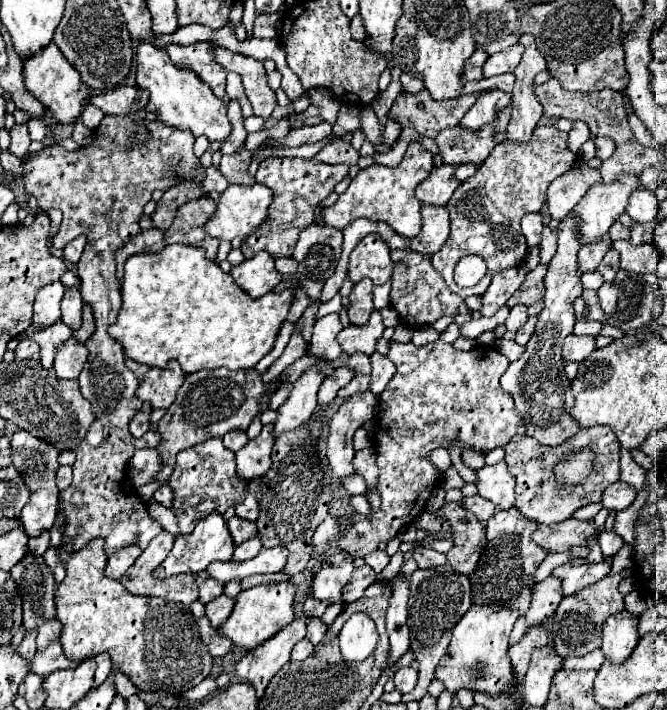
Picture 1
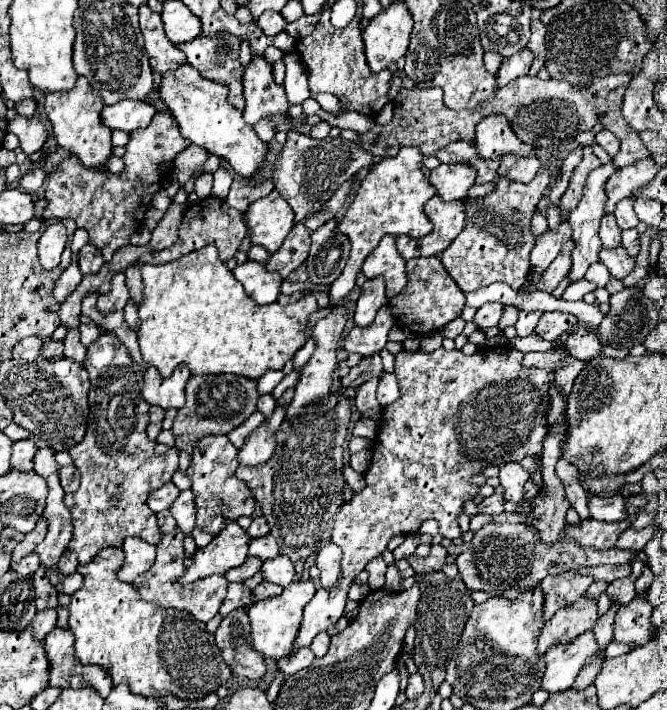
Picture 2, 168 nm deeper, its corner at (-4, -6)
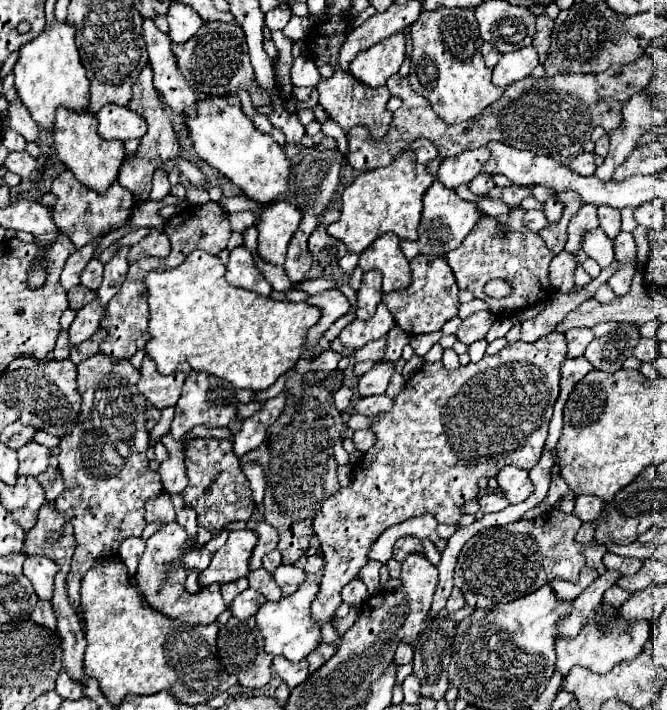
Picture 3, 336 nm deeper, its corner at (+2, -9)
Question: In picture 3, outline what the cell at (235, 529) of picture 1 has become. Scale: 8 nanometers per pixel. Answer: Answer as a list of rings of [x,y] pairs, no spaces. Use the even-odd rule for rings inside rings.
[[[273,550],[273,552],[269,552],[269,554],[263,558],[263,568],[265,568],[267,572],[275,572],[277,566],[281,566],[281,552],[279,552],[279,550]]]

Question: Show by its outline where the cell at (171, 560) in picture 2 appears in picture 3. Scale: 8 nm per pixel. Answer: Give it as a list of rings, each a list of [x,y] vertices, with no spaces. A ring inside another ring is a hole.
[[[171,522],[167,526],[163,526],[161,530],[157,530],[149,540],[147,540],[147,548],[145,548],[145,554],[139,562],[139,568],[137,568],[137,586],[141,590],[141,594],[145,596],[147,604],[151,604],[155,610],[163,612],[165,616],[171,616],[171,618],[179,618],[187,624],[213,624],[217,620],[217,616],[227,608],[223,598],[221,598],[221,592],[219,592],[219,584],[211,584],[211,586],[205,586],[199,594],[189,594],[183,586],[185,582],[185,570],[175,566],[171,572],[167,572],[167,566],[173,564],[173,560],[183,554],[183,542],[187,540],[187,532],[183,526],[179,526],[177,522]]]

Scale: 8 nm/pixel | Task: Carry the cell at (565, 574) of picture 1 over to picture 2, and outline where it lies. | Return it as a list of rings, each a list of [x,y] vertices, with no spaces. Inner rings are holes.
[[[599,565],[599,567],[585,567],[585,569],[577,569],[575,573],[591,575],[593,581],[613,583],[615,579],[627,577],[627,575],[631,573],[631,565]]]

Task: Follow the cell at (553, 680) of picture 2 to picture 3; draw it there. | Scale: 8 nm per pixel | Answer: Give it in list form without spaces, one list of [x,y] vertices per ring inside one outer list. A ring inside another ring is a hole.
[[[597,610],[593,618],[585,622],[581,632],[575,638],[559,638],[555,648],[557,648],[557,670],[567,676],[567,672],[573,666],[585,666],[591,672],[605,674],[609,672],[615,664],[623,660],[635,660],[639,652],[643,652],[647,640],[651,638],[651,622],[635,622],[635,624],[623,624],[619,620],[619,612],[613,610],[611,616],[605,616],[605,610]]]

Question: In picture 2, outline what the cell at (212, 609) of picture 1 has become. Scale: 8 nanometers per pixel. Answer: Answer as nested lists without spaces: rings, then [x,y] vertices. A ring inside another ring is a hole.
[[[261,581],[255,589],[253,589],[253,603],[261,601],[261,599],[267,599],[267,597],[277,597],[281,595],[281,587],[279,585],[273,585],[269,581]]]

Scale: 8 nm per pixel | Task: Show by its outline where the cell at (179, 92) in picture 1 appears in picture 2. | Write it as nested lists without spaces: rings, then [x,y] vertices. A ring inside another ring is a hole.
[[[185,63],[181,69],[161,75],[159,99],[177,119],[179,131],[185,139],[207,149],[213,155],[223,157],[241,177],[251,177],[265,159],[267,143],[257,139],[253,127],[243,123],[241,111],[227,101],[227,87],[213,81],[205,81],[191,65]]]

